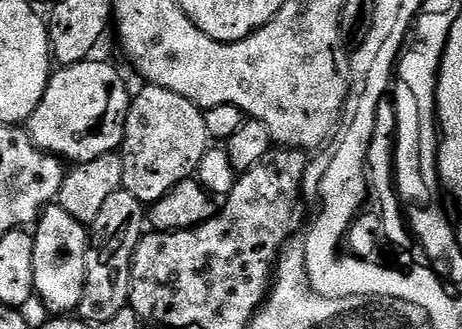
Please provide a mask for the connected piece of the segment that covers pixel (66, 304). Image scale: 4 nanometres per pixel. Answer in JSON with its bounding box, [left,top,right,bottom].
[34,202,87,313]

